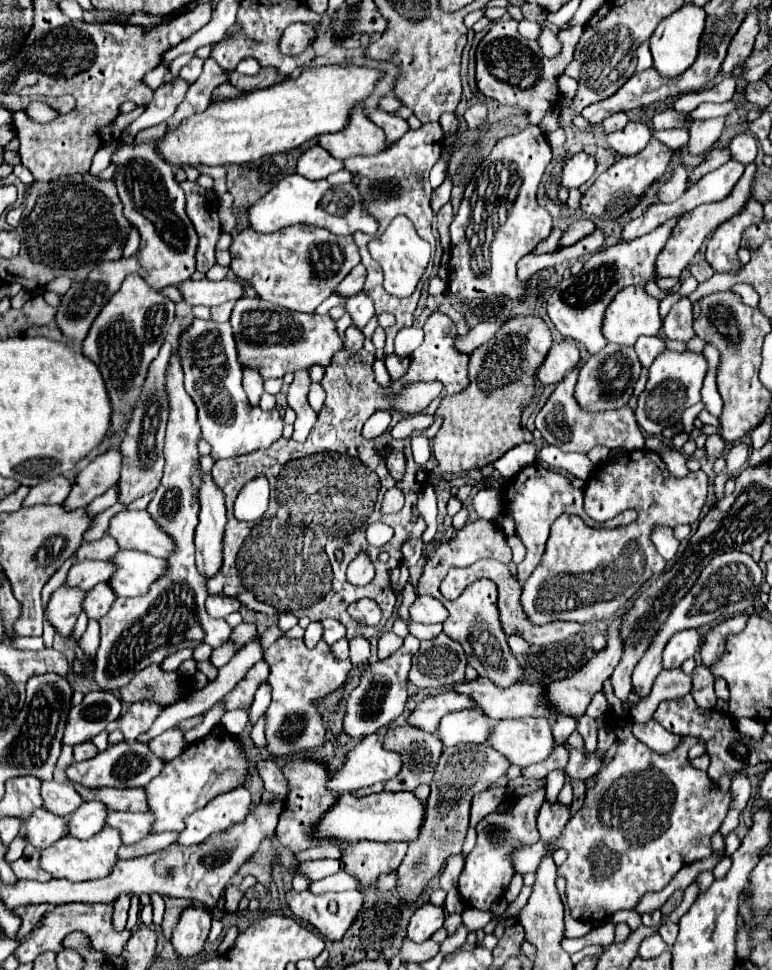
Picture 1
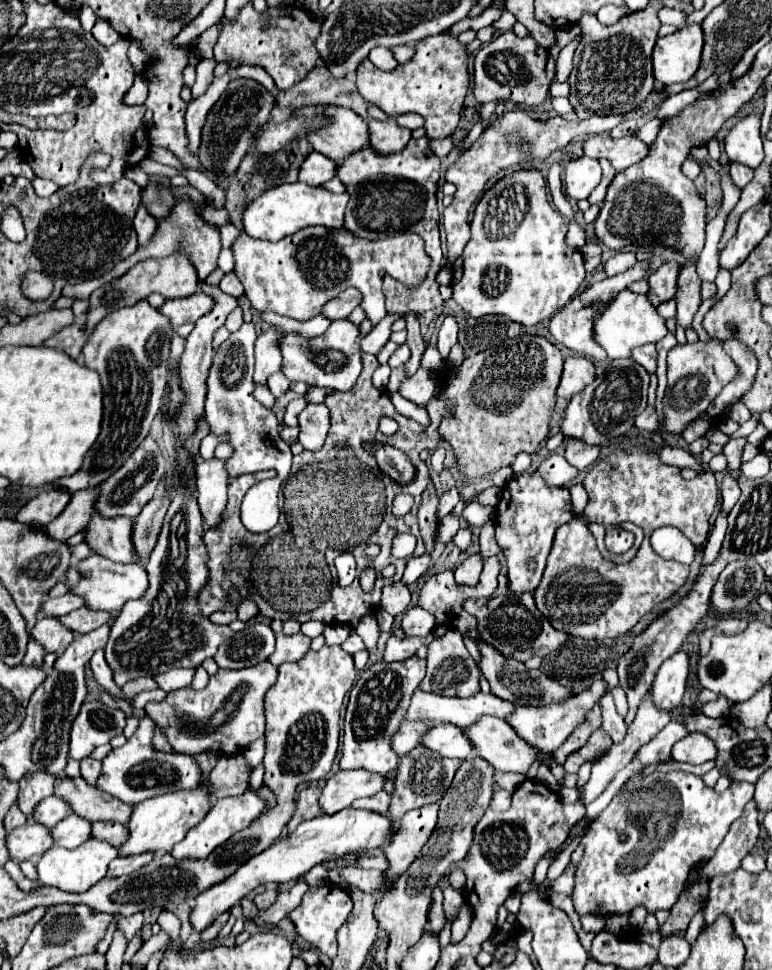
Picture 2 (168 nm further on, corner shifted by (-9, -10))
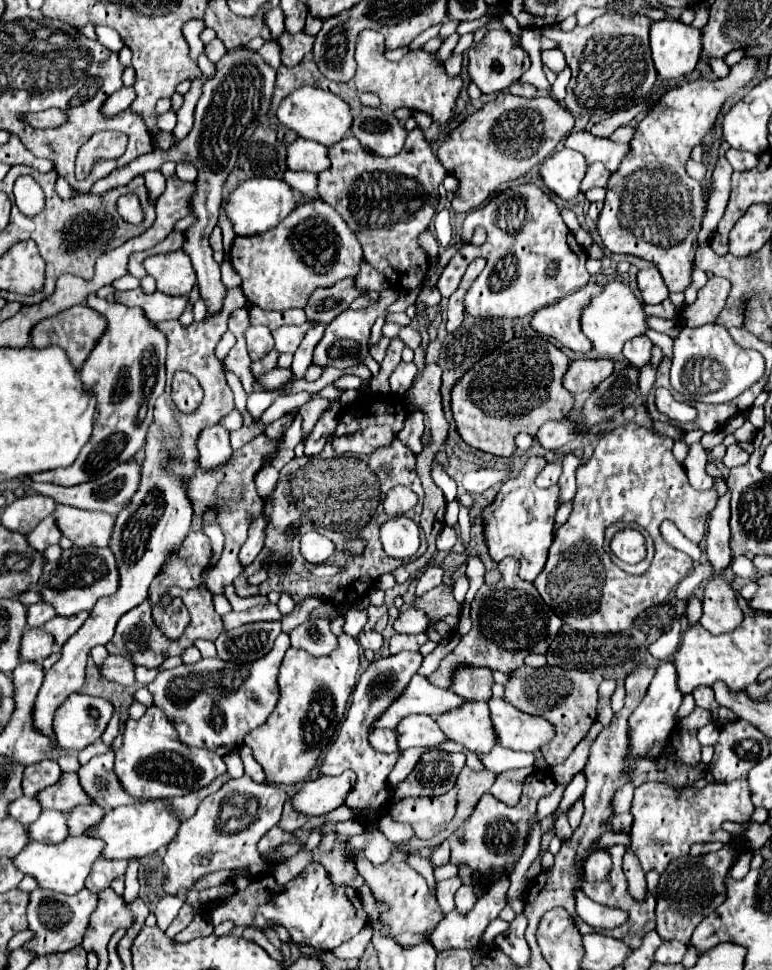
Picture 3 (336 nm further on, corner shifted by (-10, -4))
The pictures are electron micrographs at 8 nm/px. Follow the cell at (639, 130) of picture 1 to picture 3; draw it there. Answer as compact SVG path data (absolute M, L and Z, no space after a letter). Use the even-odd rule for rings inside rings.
M573 132L565 138L565 148L581 152L587 164L601 162L609 172L619 168L621 160L627 156L629 144L617 144L607 138L595 138L589 132Z

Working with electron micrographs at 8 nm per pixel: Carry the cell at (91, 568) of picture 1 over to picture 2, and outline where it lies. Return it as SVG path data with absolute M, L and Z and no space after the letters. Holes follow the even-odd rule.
M64 594L58 598L50 598L44 602L40 616L66 616L68 612L76 610L82 606L82 598L78 598L76 594Z

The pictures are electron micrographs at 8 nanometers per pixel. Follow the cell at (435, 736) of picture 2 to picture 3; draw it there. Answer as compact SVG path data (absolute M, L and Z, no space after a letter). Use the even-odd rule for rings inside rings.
M425 714L405 716L395 730L397 730L399 750L415 746L435 746L445 740L445 734L437 726L437 722Z

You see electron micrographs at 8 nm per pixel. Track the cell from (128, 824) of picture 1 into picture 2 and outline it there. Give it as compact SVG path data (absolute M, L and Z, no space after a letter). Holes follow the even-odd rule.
M94 822L92 824L92 838L98 840L106 840L112 846L122 846L122 842L126 842L126 824L118 824L118 822Z

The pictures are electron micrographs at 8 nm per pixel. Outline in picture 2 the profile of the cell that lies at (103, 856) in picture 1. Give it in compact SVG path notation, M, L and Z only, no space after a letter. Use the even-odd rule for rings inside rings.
M88 840L80 848L74 850L62 850L58 846L52 846L46 854L42 854L38 862L38 878L44 886L56 886L64 892L86 892L90 886L94 886L98 880L102 880L108 874L108 864L118 856L118 848L110 846L108 842Z

